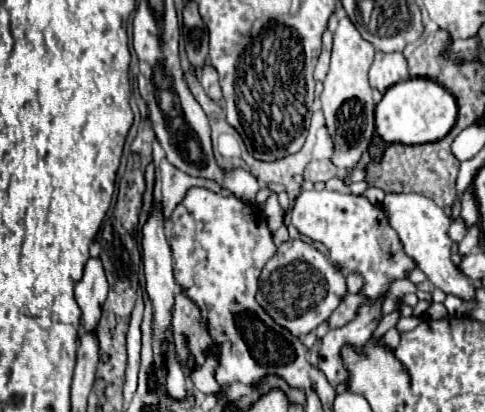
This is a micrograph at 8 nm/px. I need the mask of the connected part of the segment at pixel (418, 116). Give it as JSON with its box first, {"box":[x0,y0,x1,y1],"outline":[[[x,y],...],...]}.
{"box":[375,77,455,144],"outline":[[[427,77],[409,78],[393,84],[375,108],[375,128],[385,142],[427,144],[449,134],[455,124],[455,98]]]}

